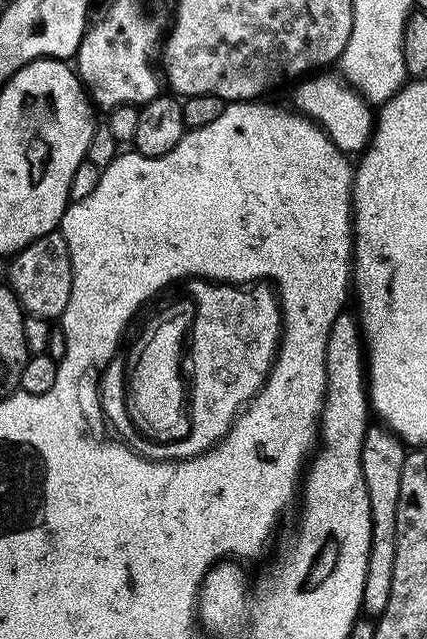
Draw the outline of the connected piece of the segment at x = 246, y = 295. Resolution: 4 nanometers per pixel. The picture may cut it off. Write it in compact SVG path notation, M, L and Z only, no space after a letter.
M186 278L179 281L181 294L187 294L191 292L191 296L197 298L197 306L195 306L195 312L193 312L193 332L187 336L191 340L191 360L189 366L193 366L193 362L197 362L197 366L205 366L205 362L201 362L201 358L213 358L213 370L217 370L217 358L225 358L225 378L221 378L221 382L201 382L201 378L197 378L197 382L193 382L193 387L189 385L189 390L194 388L192 393L192 409L190 412L190 424L192 431L188 432L187 438L182 443L170 443L170 446L160 448L156 447L153 451L150 451L155 461L177 461L179 459L194 458L195 455L204 454L221 438L228 434L231 424L234 422L237 415L241 412L244 405L254 397L260 390L262 384L265 382L266 376L269 374L270 368L273 366L273 359L276 357L277 345L280 342L281 334L281 310L280 303L277 301L277 295L274 289L266 283L254 283L251 287L246 288L241 284L230 284L224 282L210 282L207 278Z

